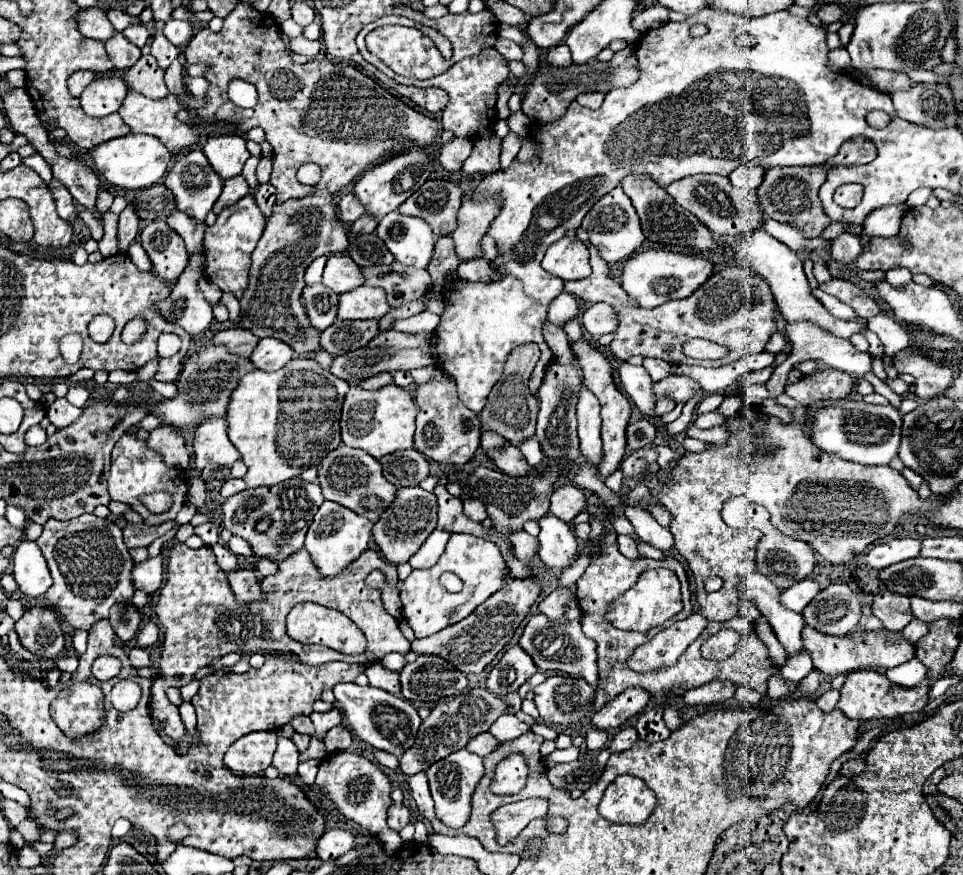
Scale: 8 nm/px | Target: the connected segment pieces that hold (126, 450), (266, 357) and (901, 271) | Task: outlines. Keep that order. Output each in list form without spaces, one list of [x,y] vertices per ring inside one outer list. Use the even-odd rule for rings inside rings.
[[[126,432],[114,446],[112,450],[112,468],[110,468],[110,476],[108,476],[108,492],[110,492],[110,498],[112,500],[118,500],[118,502],[124,502],[128,504],[134,512],[138,512],[142,516],[142,520],[148,524],[148,526],[160,526],[168,520],[174,520],[178,510],[184,506],[186,502],[186,492],[188,492],[188,484],[186,480],[180,478],[180,472],[168,464],[164,464],[162,456],[148,448],[146,440],[138,440],[136,434],[132,432]],[[154,490],[166,490],[172,494],[174,498],[174,506],[166,512],[166,514],[150,514],[144,504],[140,502],[140,496],[142,494],[150,494]]]
[[[262,338],[250,354],[250,362],[254,364],[254,368],[264,372],[280,370],[292,358],[294,358],[292,348],[276,338]]]
[[[894,268],[894,270],[886,272],[886,280],[892,286],[906,286],[912,280],[912,274],[906,268]]]

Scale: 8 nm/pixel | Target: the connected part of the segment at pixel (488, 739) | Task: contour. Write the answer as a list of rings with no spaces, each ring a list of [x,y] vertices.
[[[486,732],[486,734],[480,734],[480,736],[472,738],[466,748],[468,748],[470,752],[474,752],[474,754],[478,754],[478,756],[484,758],[484,756],[488,756],[490,752],[496,750],[496,738],[494,738],[490,732]]]

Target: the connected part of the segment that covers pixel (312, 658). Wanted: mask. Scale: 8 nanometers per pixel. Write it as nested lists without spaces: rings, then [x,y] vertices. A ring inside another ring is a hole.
[[[174,544],[170,550],[168,562],[168,578],[166,586],[160,590],[156,614],[160,620],[160,628],[164,630],[164,652],[160,656],[160,678],[152,682],[152,700],[150,714],[162,724],[162,730],[172,740],[180,740],[186,734],[186,728],[180,720],[176,706],[168,700],[168,686],[184,686],[190,682],[194,672],[202,666],[208,666],[212,660],[238,652],[238,654],[254,654],[254,652],[284,652],[300,656],[302,664],[324,664],[324,662],[358,662],[362,666],[370,666],[380,662],[390,652],[406,654],[410,652],[410,642],[402,636],[396,618],[384,612],[380,590],[366,586],[366,574],[372,570],[380,570],[386,574],[386,584],[396,584],[396,566],[388,564],[374,550],[366,550],[358,560],[354,560],[342,574],[332,580],[326,580],[318,574],[306,550],[292,554],[288,560],[278,562],[278,574],[267,576],[260,582],[262,600],[252,604],[240,604],[234,600],[230,592],[230,584],[226,574],[216,564],[216,556],[212,548],[204,546],[200,550],[192,550],[186,544]],[[300,602],[316,602],[338,610],[350,616],[360,630],[368,638],[368,650],[362,656],[344,656],[324,646],[308,646],[292,640],[286,634],[284,620],[292,606]]]

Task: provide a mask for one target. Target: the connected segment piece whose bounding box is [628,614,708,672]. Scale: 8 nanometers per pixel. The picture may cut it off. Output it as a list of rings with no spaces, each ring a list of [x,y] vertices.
[[[692,614],[686,620],[674,622],[670,628],[660,630],[650,642],[638,646],[628,658],[628,666],[636,672],[658,670],[660,666],[672,666],[682,656],[682,652],[694,642],[708,620],[702,614]]]

